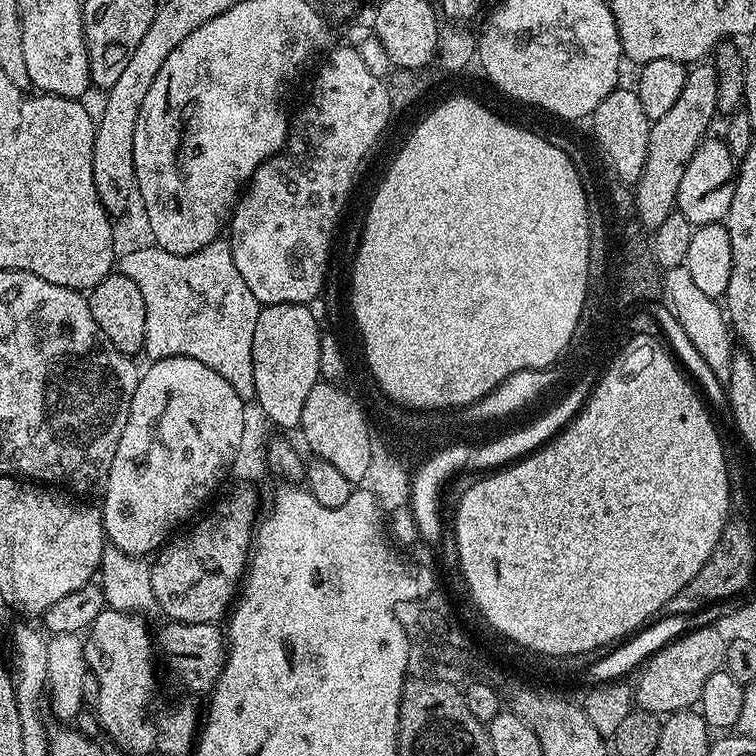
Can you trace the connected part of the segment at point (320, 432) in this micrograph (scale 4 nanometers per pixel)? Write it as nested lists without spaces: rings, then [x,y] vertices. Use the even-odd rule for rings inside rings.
[[[317,382],[302,406],[302,418],[298,429],[304,435],[311,455],[318,460],[330,462],[347,480],[360,482],[369,469],[370,447],[368,427],[370,420],[364,417],[360,404],[336,382]]]

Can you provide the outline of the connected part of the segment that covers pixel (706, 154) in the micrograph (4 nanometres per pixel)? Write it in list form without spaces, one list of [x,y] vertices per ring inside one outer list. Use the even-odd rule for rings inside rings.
[[[712,139],[701,140],[694,150],[690,162],[684,168],[682,182],[676,191],[675,211],[682,213],[694,226],[727,221],[730,202],[734,198],[737,161],[723,139]]]

